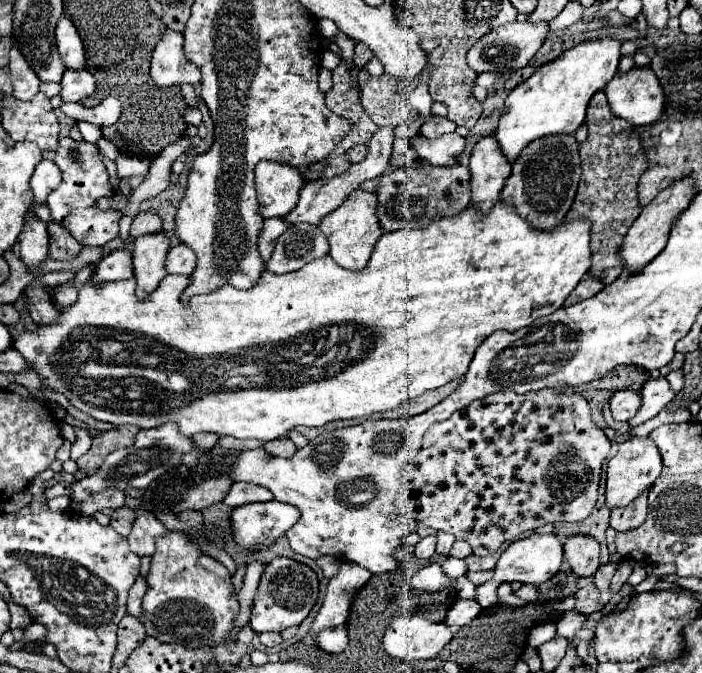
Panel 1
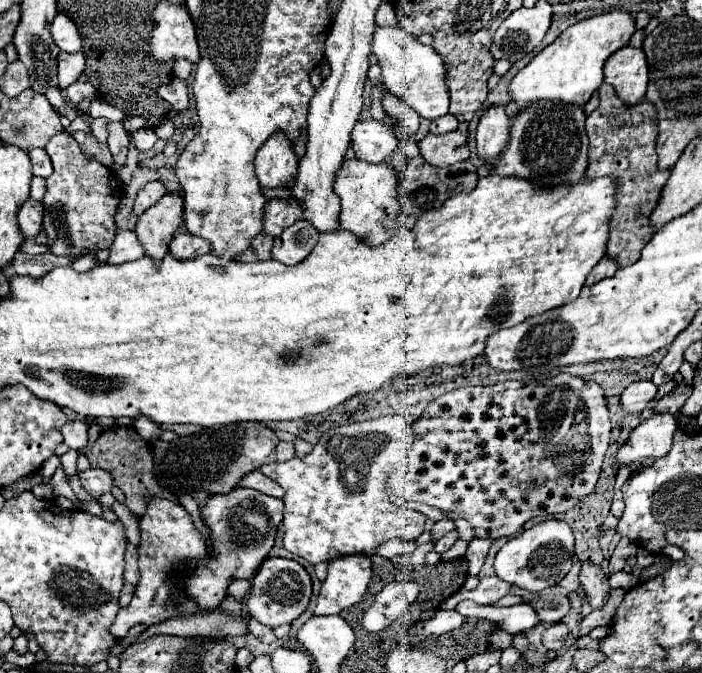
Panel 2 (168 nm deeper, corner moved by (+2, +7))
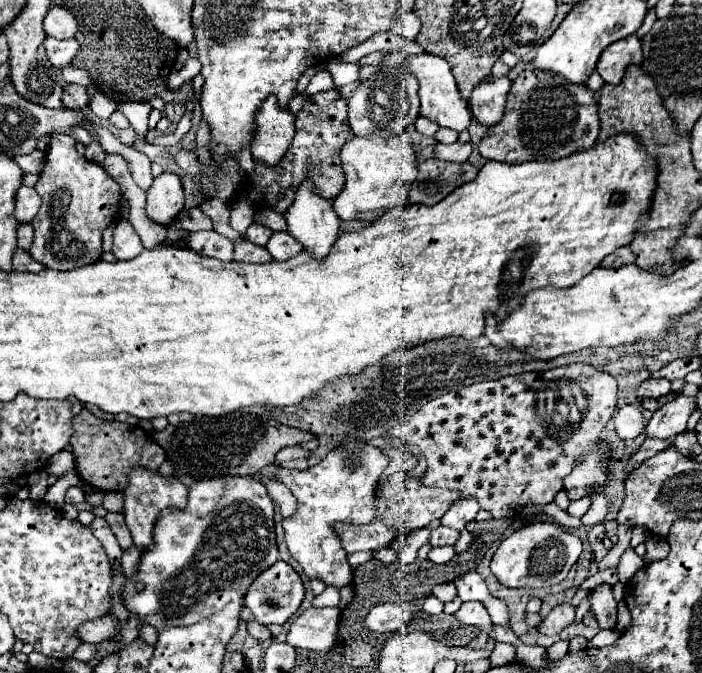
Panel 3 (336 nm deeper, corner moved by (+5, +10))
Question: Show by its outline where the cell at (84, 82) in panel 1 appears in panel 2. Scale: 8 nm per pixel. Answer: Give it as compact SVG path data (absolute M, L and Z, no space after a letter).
M80 51L76 53L58 53L58 81L60 87L66 89L74 81L78 81L80 73L84 71L84 55Z

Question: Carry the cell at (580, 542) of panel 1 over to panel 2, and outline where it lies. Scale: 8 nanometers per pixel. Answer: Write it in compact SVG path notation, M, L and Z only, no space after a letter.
M582 563L582 573L580 573L580 583L586 593L586 601L590 603L592 609L600 609L612 591L608 577L602 573L600 567L594 567L592 563Z

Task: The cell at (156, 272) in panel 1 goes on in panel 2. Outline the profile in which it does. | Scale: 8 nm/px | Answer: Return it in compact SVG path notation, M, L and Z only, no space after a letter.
M172 191L158 199L158 203L148 207L148 211L138 217L134 231L144 245L146 255L150 255L154 263L160 263L160 259L168 253L172 235L182 223L182 213L184 199L178 191Z

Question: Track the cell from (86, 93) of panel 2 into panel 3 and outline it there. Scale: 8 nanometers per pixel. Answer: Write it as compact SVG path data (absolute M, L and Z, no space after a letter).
M69 66L69 68L63 68L61 70L63 74L63 80L67 84L79 84L79 86L87 86L91 80L89 80L89 74L81 68L75 68L75 66Z

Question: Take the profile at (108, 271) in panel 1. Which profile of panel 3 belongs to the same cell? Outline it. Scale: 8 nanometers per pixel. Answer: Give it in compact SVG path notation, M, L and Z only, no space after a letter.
M119 218L113 232L113 254L117 260L131 260L139 256L143 250L141 238L137 236L135 228L129 224L127 218Z

